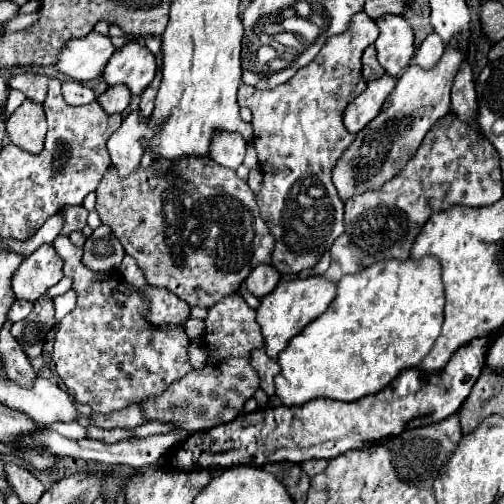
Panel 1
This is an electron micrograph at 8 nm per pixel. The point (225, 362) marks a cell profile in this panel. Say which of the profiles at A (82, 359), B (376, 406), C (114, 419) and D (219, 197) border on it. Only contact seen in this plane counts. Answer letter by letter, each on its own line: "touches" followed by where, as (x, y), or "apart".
A: touches (165, 388)
B: touches (216, 425)
C: touches (141, 413)
D: touches (221, 298)

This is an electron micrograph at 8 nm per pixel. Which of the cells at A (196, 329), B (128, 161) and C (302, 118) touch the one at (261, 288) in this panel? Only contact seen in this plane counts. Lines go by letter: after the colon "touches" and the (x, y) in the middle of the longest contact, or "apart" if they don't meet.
A: apart
B: apart
C: touches (275, 268)

